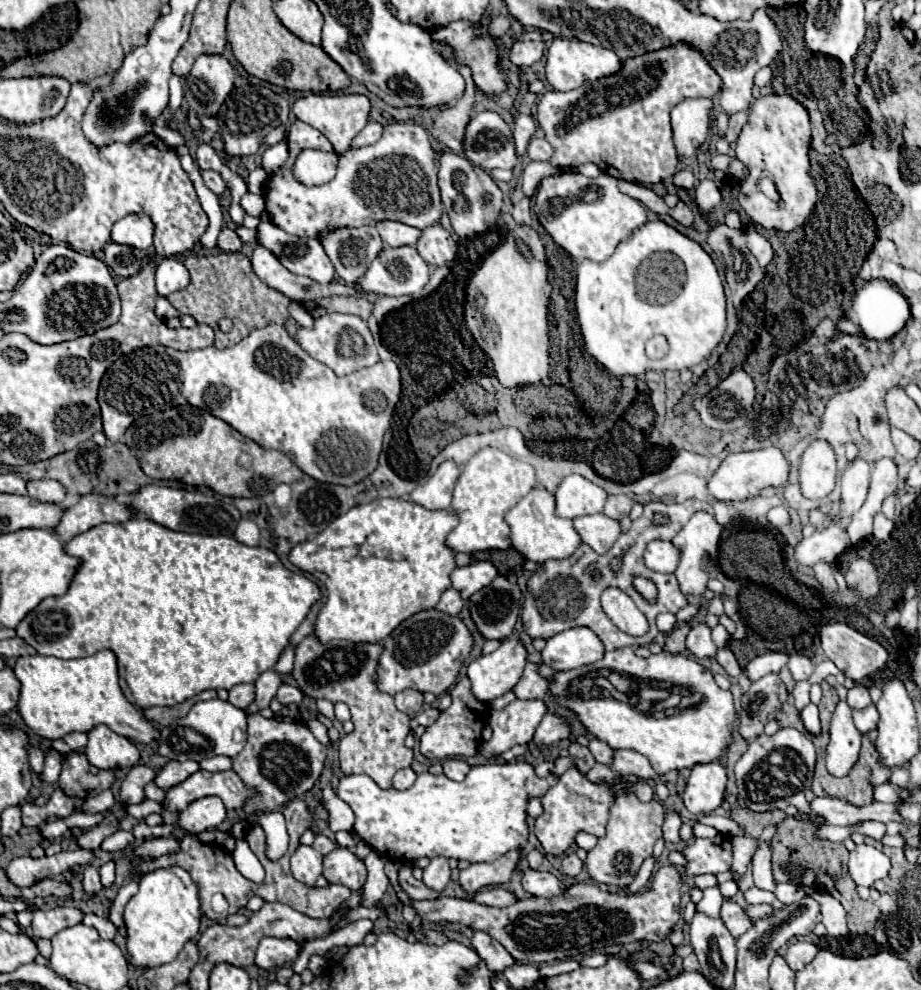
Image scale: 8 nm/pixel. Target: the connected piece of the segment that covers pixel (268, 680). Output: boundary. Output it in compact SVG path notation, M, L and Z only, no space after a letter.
M268 670L268 672L260 674L258 680L254 682L254 686L256 686L256 698L254 698L254 702L246 708L246 714L258 714L260 710L268 708L270 700L276 696L276 690L278 690L278 686L280 686L282 682L284 682L284 680L282 680L282 674L278 674L278 672L274 672L274 670Z

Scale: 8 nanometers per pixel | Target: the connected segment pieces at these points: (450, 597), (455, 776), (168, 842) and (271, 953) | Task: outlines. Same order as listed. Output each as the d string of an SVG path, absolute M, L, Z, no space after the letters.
M448 588L448 590L442 594L440 602L436 604L436 610L438 610L438 612L442 612L442 614L454 614L454 616L456 616L462 608L464 608L464 602L462 602L460 594L458 594L454 588Z
M446 758L442 760L442 766L444 766L444 774L454 782L462 782L470 770L470 766L458 758Z
M152 838L152 840L146 840L142 844L138 844L134 848L134 854L144 858L160 858L164 854L176 854L180 850L180 840L178 838Z
M262 938L256 952L256 966L264 970L274 970L292 964L300 948L300 942L292 938Z

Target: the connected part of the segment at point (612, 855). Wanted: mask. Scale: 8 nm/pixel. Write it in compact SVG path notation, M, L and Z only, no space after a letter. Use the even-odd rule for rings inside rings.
M630 792L616 794L606 824L606 836L598 838L598 844L592 850L588 850L584 862L584 868L588 870L590 878L608 886L624 886L632 882L640 864L652 854L656 840L662 838L660 830L662 820L664 820L664 808L658 800L650 800L644 804Z

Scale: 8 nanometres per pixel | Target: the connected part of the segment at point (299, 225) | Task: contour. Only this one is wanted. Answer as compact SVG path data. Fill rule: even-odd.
M296 120L288 130L290 156L278 174L270 174L264 188L268 218L294 236L320 238L320 234L336 228L358 228L380 220L396 220L420 230L438 224L444 214L438 190L438 168L434 164L434 148L428 132L420 124L396 122L384 126L384 134L376 144L350 148L338 156L338 174L332 182L306 188L292 176L292 166L300 150L318 148L330 152L328 138L312 126Z

